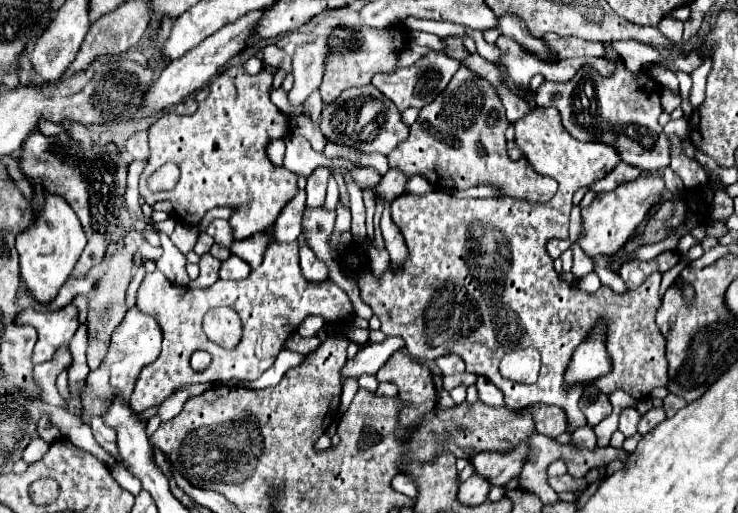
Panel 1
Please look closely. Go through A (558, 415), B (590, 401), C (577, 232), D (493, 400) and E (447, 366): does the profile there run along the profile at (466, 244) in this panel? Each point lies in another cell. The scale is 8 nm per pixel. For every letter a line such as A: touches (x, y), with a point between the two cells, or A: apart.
A: touches (550, 404)
B: touches (581, 408)
C: touches (569, 222)
D: touches (495, 385)
E: touches (457, 355)

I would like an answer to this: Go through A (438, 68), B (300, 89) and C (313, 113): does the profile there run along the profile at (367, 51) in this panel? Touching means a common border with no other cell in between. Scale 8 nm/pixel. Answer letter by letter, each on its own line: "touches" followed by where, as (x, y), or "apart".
A: touches (383, 72)
B: touches (325, 62)
C: touches (321, 97)

